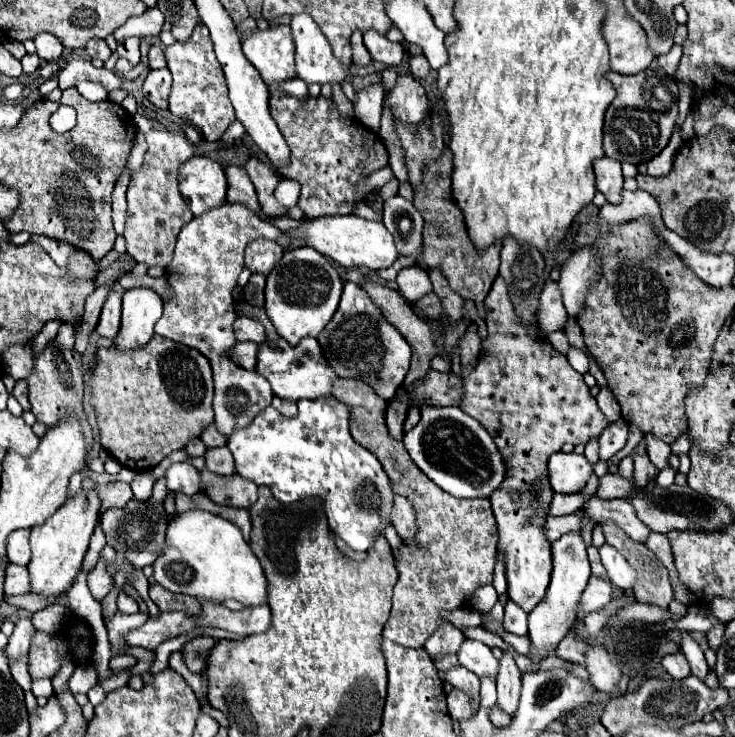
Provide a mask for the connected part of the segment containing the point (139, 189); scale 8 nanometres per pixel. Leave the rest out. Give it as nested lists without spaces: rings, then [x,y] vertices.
[[[151,130],[147,136],[147,154],[141,170],[131,180],[127,190],[129,218],[125,228],[127,254],[145,266],[167,268],[173,258],[173,248],[179,230],[193,218],[183,196],[177,190],[177,168],[193,156],[193,144],[181,136],[167,130]]]

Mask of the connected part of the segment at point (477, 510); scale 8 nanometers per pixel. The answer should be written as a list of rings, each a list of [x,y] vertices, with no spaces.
[[[339,378],[333,382],[331,396],[349,406],[349,430],[357,444],[367,448],[383,464],[395,494],[411,500],[417,516],[417,532],[411,542],[401,542],[395,566],[399,580],[393,592],[393,610],[385,624],[383,638],[407,648],[423,648],[427,638],[441,626],[443,612],[469,608],[477,586],[491,584],[497,554],[497,524],[487,498],[459,500],[435,486],[407,456],[403,442],[393,440],[385,426],[387,402],[379,400],[361,380]]]

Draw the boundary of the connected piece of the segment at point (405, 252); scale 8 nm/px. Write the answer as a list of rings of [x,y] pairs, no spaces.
[[[399,194],[385,200],[383,204],[383,224],[395,236],[395,246],[401,256],[413,256],[421,264],[423,248],[423,218],[415,210],[413,202],[401,198]]]

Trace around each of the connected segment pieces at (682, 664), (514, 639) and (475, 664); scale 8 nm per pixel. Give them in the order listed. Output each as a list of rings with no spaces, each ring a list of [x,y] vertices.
[[[677,652],[677,654],[669,654],[669,656],[663,656],[661,660],[663,668],[677,680],[681,678],[687,678],[691,672],[689,672],[689,664],[687,664],[687,658],[683,656],[683,652]]]
[[[503,632],[501,638],[511,645],[517,652],[523,655],[527,655],[530,649],[530,639],[527,635],[518,636],[512,633]]]
[[[465,640],[461,644],[461,652],[457,654],[461,666],[465,666],[467,670],[475,672],[479,678],[487,676],[487,678],[497,678],[499,672],[499,660],[493,656],[491,648],[485,646],[483,642],[477,640]]]

